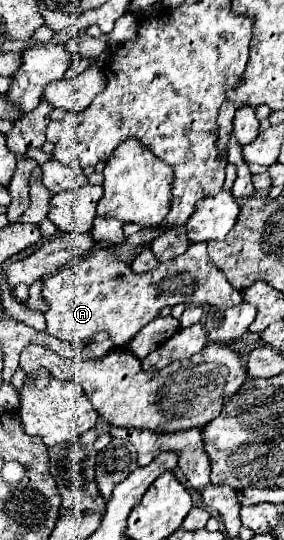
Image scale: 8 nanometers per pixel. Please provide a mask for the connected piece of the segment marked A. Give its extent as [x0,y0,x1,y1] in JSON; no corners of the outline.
[42,243,242,347]

